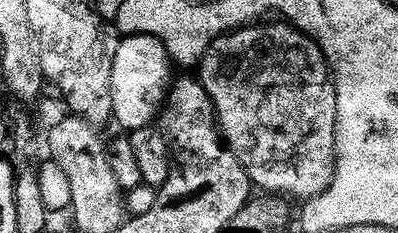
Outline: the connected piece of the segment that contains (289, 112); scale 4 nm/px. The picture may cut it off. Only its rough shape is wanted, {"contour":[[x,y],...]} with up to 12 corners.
{"contour":[[294,23],[212,40],[198,78],[264,193],[332,183],[336,84]]}

